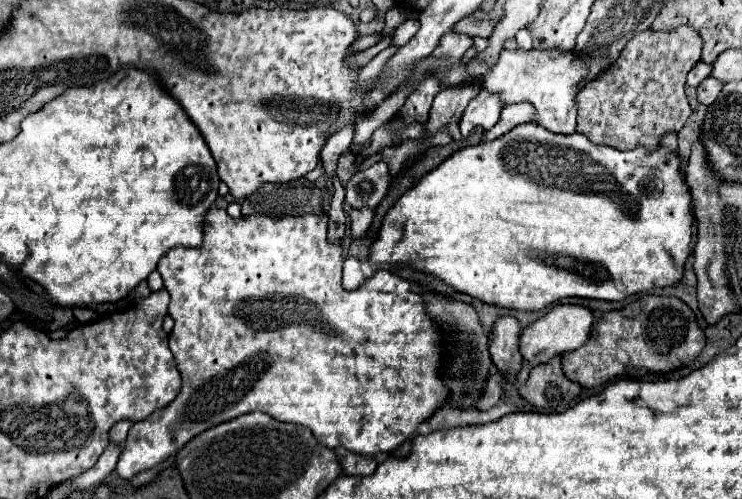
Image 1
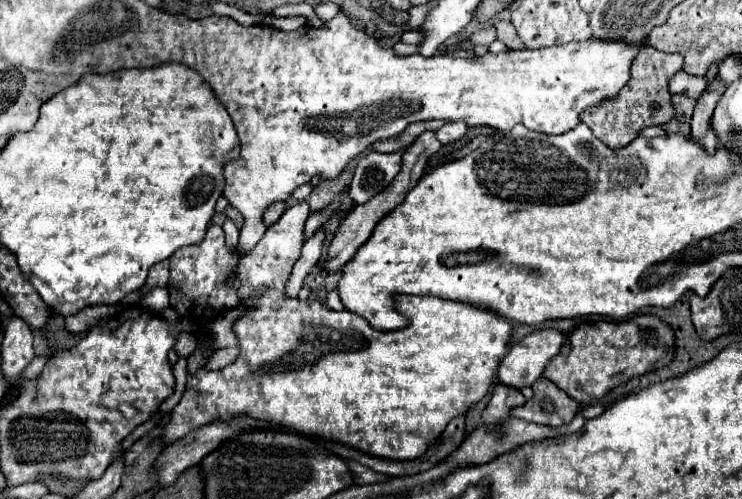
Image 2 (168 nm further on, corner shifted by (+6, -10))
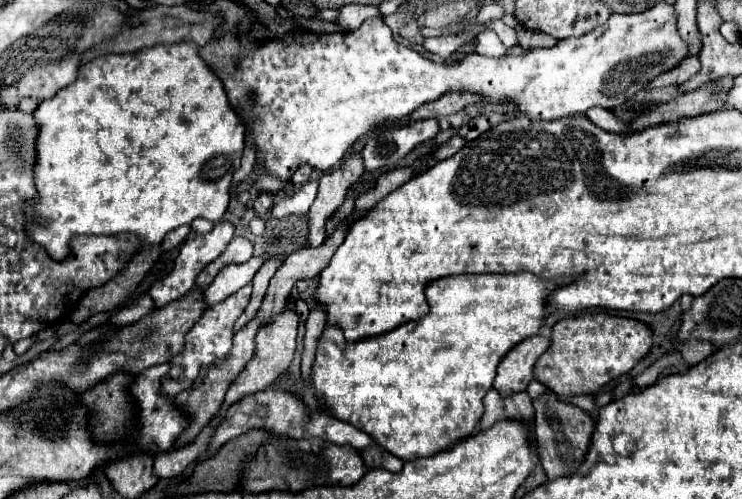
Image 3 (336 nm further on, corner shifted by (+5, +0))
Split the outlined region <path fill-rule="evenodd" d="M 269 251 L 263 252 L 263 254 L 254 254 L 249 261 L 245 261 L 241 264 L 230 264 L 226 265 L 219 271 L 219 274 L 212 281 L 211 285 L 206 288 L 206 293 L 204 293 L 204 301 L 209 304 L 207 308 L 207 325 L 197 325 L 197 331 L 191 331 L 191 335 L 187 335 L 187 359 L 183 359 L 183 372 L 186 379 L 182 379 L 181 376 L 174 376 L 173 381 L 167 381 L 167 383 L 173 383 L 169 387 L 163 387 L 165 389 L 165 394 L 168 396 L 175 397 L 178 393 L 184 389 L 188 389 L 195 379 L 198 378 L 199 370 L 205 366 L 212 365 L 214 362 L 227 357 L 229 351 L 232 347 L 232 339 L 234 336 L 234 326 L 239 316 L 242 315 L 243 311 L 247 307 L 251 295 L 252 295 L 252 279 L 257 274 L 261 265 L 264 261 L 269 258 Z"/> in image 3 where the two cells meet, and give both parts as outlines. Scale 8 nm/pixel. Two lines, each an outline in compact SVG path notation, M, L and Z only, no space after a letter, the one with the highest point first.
M269 251L263 252L263 254L254 254L254 257L251 257L249 261L223 267L211 285L206 288L206 293L204 293L206 304L214 306L216 303L220 303L230 295L233 295L247 283L252 282L258 269L269 258L268 254Z
M252 282L247 283L241 289L238 289L233 295L227 297L220 303L216 303L214 306L209 306L207 308L207 325L197 325L197 331L191 331L191 335L187 335L187 359L183 359L183 372L186 379L182 379L181 376L174 376L173 381L167 381L167 383L173 383L173 385L169 385L169 387L163 387L165 389L165 394L168 396L175 397L178 393L183 391L184 389L188 389L192 383L195 382L195 379L198 378L199 370L205 366L212 365L214 362L227 357L229 351L231 351L232 347L232 339L234 336L234 326L239 316L242 315L243 311L247 307L252 295Z

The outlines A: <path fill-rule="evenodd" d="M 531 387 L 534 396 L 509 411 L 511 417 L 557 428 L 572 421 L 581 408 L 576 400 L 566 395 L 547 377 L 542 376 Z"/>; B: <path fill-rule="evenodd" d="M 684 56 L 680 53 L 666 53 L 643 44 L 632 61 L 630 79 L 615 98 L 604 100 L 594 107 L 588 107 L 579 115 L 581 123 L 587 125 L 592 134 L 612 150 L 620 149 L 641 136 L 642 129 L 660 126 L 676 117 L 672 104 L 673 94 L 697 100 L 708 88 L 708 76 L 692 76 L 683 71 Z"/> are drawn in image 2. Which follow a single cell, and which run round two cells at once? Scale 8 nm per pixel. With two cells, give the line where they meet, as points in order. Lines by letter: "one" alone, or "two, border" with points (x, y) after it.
A: one
B: two, border (682, 70), (668, 83), (668, 88), (673, 93)

